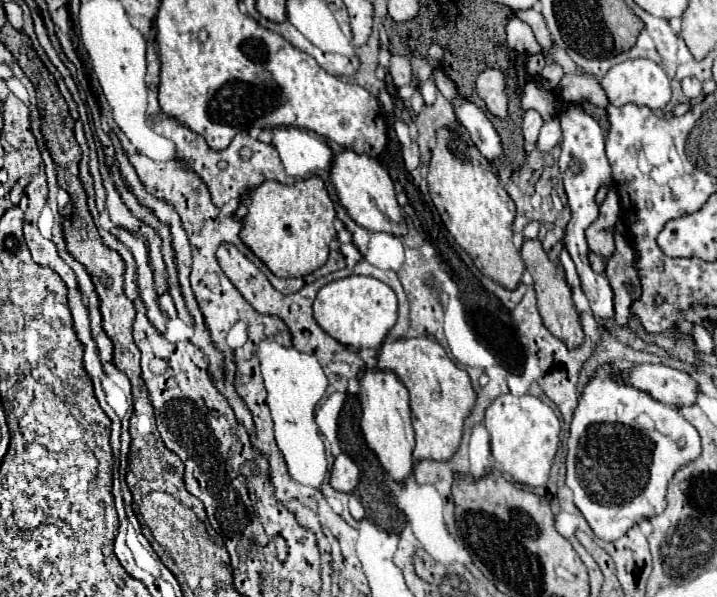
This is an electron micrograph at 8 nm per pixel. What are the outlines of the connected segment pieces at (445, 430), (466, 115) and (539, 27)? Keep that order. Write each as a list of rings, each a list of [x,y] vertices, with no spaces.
[[[430,337],[384,341],[378,347],[376,369],[396,373],[410,393],[412,425],[416,431],[414,459],[448,461],[460,445],[464,419],[476,401],[468,373],[448,359],[444,347]]]
[[[462,95],[454,97],[452,109],[454,109],[458,121],[468,129],[468,133],[470,133],[474,145],[478,147],[478,151],[488,159],[496,159],[502,153],[500,137],[494,131],[488,117],[482,113],[482,109]]]
[[[536,9],[516,11],[516,17],[518,17],[520,21],[524,21],[524,23],[528,23],[528,25],[532,27],[532,31],[534,31],[534,37],[536,37],[536,41],[540,43],[542,51],[550,51],[550,49],[552,49],[554,41],[552,41],[552,37],[550,37],[548,29],[546,29],[544,17],[542,17],[542,13],[540,13],[540,11],[536,11]]]

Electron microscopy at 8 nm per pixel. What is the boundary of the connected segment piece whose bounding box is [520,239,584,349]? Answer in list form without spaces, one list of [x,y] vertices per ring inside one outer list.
[[[538,239],[536,241],[524,241],[520,255],[522,255],[522,261],[524,261],[526,269],[534,277],[534,291],[536,291],[536,299],[538,299],[538,311],[540,311],[540,317],[544,321],[544,327],[554,337],[562,339],[564,345],[568,345],[568,349],[576,349],[578,345],[582,345],[584,333],[582,333],[580,315],[578,315],[576,305],[572,301],[572,293],[570,293],[570,287],[568,287],[566,279],[560,277],[556,265],[548,259],[548,255],[542,249],[542,245],[540,245]]]

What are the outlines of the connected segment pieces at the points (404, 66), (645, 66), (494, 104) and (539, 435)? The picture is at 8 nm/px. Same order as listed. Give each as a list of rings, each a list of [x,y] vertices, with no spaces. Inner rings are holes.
[[[392,55],[388,73],[392,75],[392,81],[396,83],[396,87],[410,83],[410,77],[412,77],[412,71],[410,71],[410,59],[408,59],[408,57],[400,57],[400,55]]]
[[[628,59],[628,61],[614,65],[604,75],[600,85],[606,91],[608,101],[616,107],[626,105],[626,103],[636,103],[636,105],[646,105],[652,111],[656,111],[656,109],[664,109],[666,103],[670,101],[670,95],[672,95],[668,75],[664,73],[664,69],[658,63],[654,63],[650,59]]]
[[[484,69],[478,75],[478,95],[492,115],[506,117],[508,97],[504,93],[504,75],[500,69]]]
[[[510,393],[500,395],[486,409],[486,429],[490,433],[492,457],[500,463],[504,473],[508,473],[514,481],[530,487],[540,487],[546,483],[560,441],[558,417],[546,403],[532,395],[518,399]]]

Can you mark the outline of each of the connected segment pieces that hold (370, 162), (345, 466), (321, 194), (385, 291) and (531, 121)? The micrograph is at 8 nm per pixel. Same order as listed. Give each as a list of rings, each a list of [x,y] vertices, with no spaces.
[[[342,147],[342,151],[334,153],[332,165],[330,165],[330,183],[338,193],[340,205],[346,209],[346,213],[356,221],[360,227],[370,231],[386,231],[392,235],[404,235],[406,225],[402,223],[400,205],[394,195],[394,185],[384,169],[384,165],[364,153],[356,153],[354,149]]]
[[[340,453],[336,459],[334,459],[334,465],[332,465],[332,471],[330,471],[330,485],[336,489],[336,491],[344,491],[344,493],[350,493],[356,485],[358,485],[358,477],[360,477],[360,471],[356,467],[356,463]]]
[[[316,175],[292,185],[264,181],[248,189],[246,199],[250,203],[240,239],[276,277],[304,277],[326,263],[328,243],[336,239],[336,213],[324,183]]]
[[[350,275],[324,285],[314,301],[314,317],[324,333],[356,351],[362,347],[378,347],[384,341],[396,323],[396,309],[394,291],[386,283],[364,275]]]
[[[526,111],[524,115],[524,123],[522,123],[522,133],[524,133],[524,139],[526,143],[536,143],[536,137],[538,137],[538,131],[542,127],[542,117],[538,111]]]

